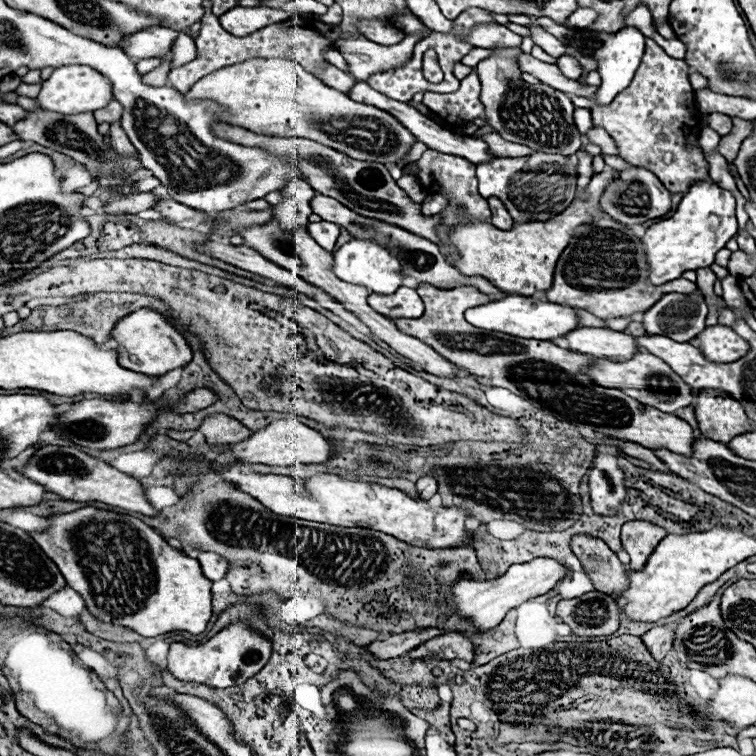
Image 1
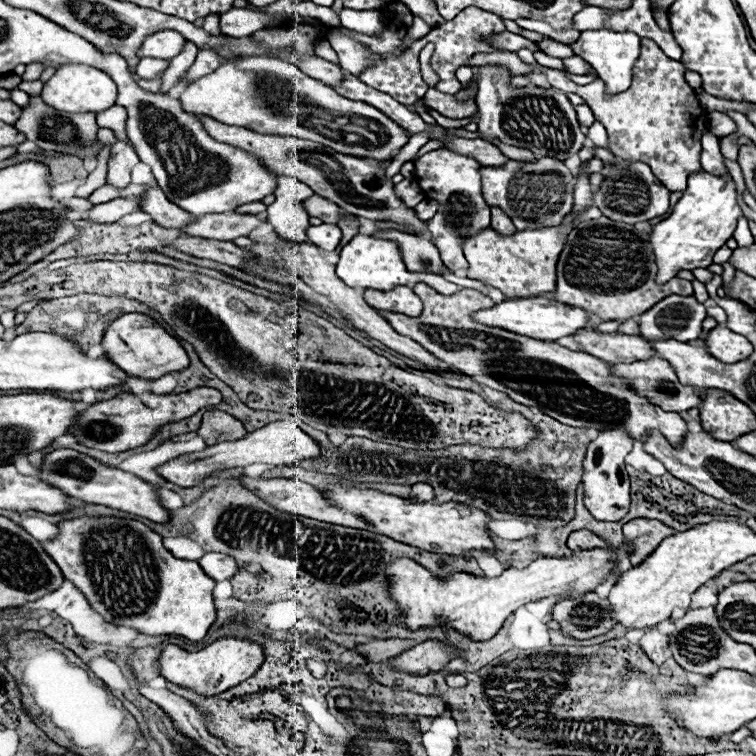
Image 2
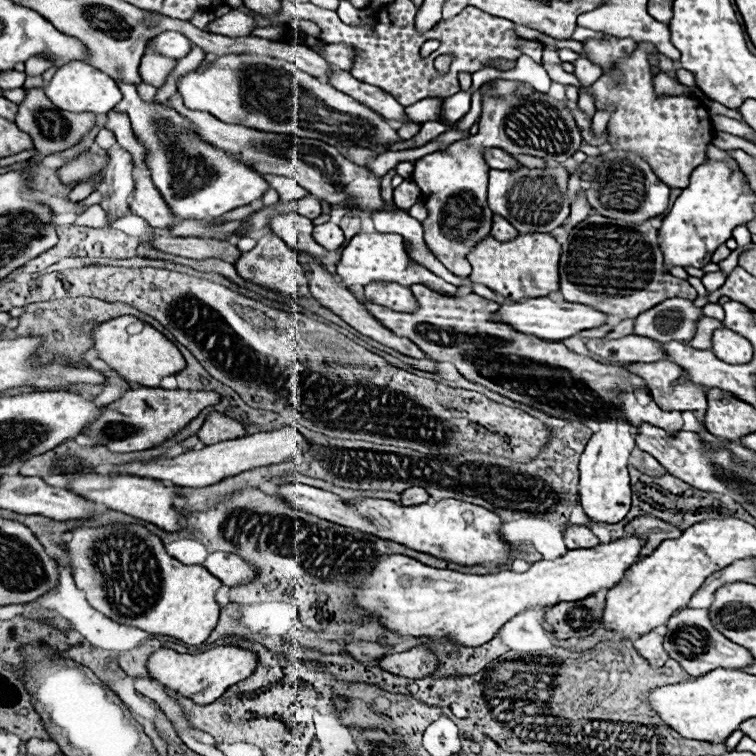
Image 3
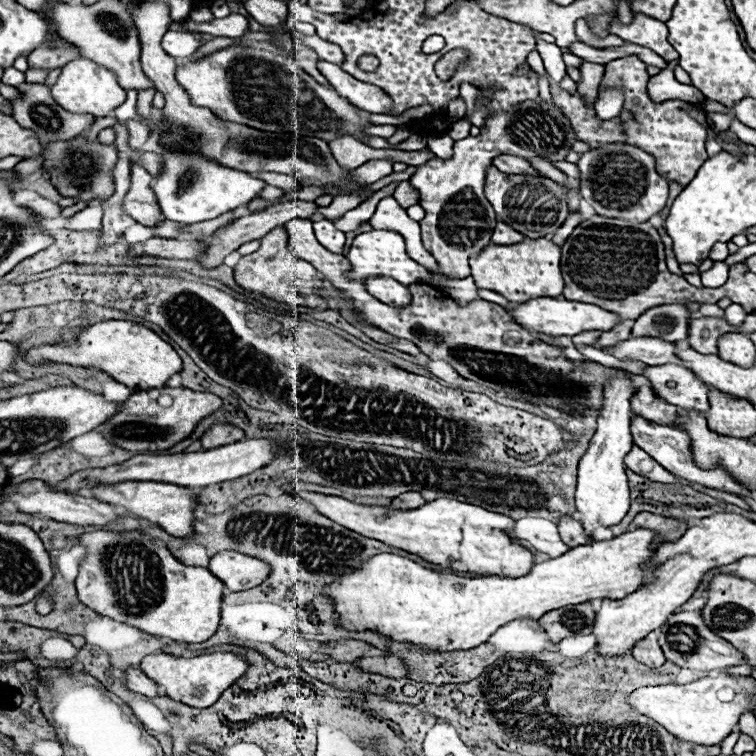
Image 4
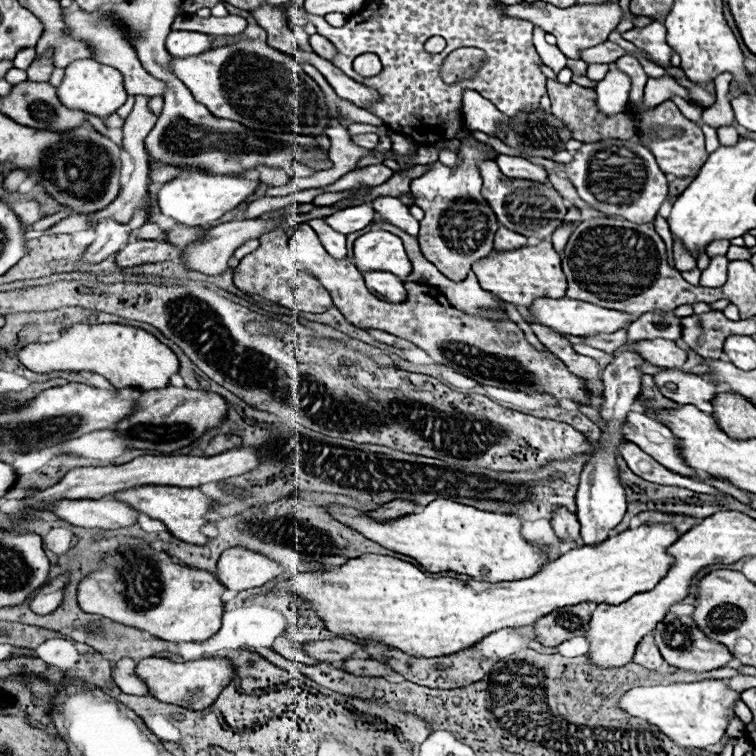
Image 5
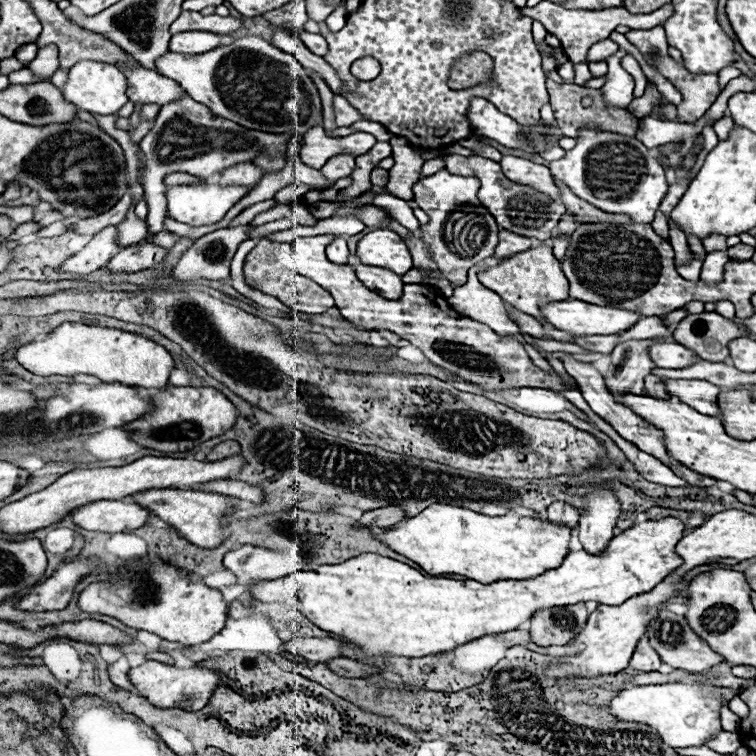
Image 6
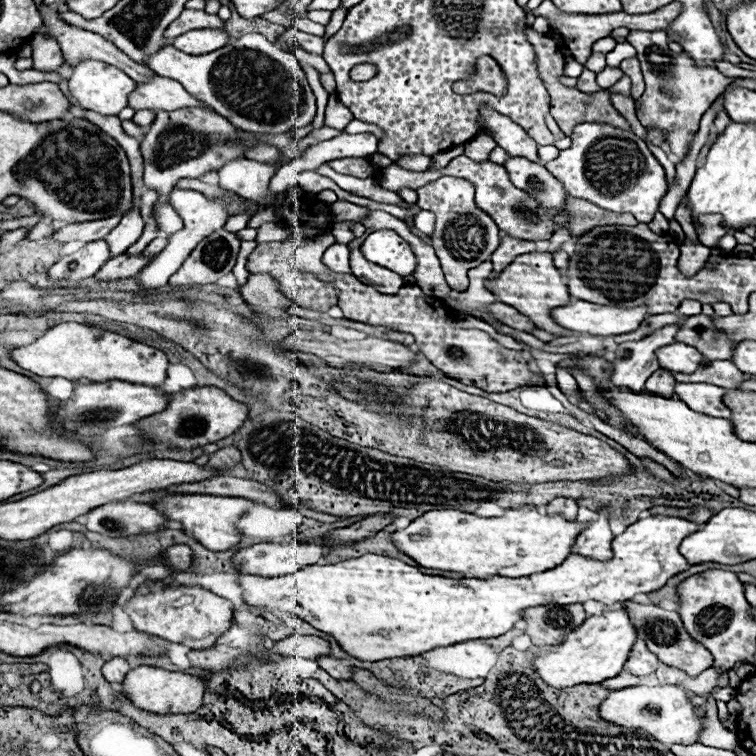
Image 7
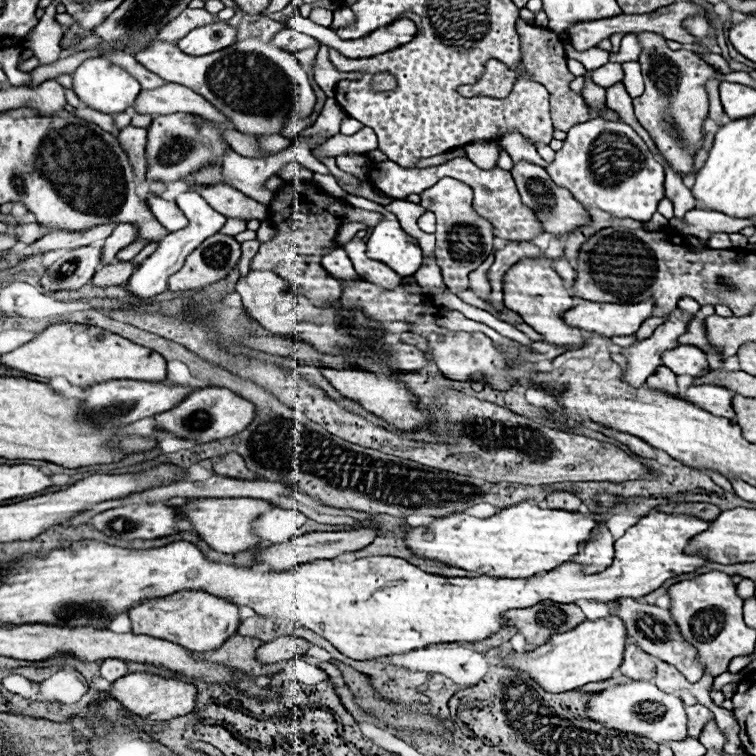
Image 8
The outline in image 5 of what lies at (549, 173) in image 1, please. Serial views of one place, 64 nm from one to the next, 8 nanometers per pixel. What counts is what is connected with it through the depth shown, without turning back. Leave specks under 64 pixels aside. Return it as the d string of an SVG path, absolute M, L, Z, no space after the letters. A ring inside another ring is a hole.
M488 160L488 162L480 164L480 174L484 178L482 196L492 206L498 222L504 224L506 228L510 228L510 230L514 230L522 236L534 236L534 238L546 240L548 236L552 236L552 232L558 226L562 226L568 208L566 208L564 198L560 196L558 190L552 188L552 184L548 184L548 182L540 184L540 182L532 182L532 180L508 178L496 168L494 160Z

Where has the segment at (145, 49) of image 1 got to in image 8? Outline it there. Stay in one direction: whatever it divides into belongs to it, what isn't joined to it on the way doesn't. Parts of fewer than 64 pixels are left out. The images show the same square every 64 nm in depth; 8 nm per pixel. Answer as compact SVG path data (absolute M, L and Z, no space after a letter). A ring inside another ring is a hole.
M218 20L214 24L194 28L190 34L180 38L176 46L190 56L204 56L228 48L234 42L236 42L236 30L230 28L226 22Z

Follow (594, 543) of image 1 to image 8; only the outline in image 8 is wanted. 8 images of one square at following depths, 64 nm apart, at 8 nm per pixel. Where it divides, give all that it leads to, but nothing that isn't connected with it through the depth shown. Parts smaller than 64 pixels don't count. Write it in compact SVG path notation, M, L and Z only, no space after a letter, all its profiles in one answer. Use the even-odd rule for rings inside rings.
M554 492L546 498L550 510L568 510L568 512L578 512L578 506L582 504L580 498L576 498L570 492Z

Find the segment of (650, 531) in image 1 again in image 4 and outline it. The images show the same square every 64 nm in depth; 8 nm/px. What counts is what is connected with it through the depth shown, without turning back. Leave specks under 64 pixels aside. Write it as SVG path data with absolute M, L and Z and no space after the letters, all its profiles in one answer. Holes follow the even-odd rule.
M642 512L634 518L634 522L638 528L648 528L648 530L654 530L662 540L676 540L684 534L684 528L686 522L682 520L672 520L672 518L662 518L662 516L656 516L656 514L650 514L650 512Z

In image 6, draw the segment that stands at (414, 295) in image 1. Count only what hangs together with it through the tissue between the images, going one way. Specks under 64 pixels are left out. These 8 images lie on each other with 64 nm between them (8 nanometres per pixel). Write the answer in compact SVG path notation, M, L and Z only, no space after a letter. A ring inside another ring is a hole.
M356 264L358 278L374 292L380 292L388 300L398 300L402 294L402 278L394 272L388 272L384 268L364 268L364 264Z

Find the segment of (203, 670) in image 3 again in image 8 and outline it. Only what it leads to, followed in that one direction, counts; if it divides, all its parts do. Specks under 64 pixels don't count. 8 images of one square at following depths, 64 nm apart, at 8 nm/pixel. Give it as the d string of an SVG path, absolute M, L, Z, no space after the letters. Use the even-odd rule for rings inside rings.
M152 672L126 674L112 684L108 696L116 698L130 712L148 720L168 720L176 716L186 716L196 708L196 686L180 678L166 678Z

